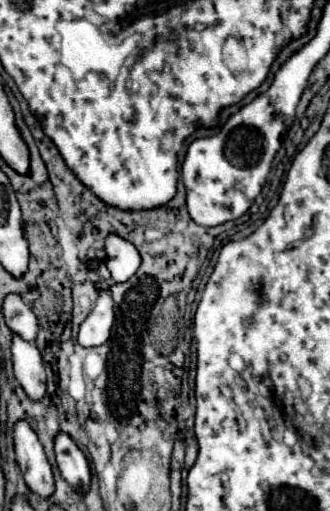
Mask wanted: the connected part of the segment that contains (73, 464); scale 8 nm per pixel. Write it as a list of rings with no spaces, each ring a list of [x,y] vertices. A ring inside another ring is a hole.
[[[57,433],[55,457],[57,457],[57,467],[63,475],[63,479],[69,485],[75,485],[79,491],[87,491],[89,479],[91,479],[89,463],[67,433]]]

